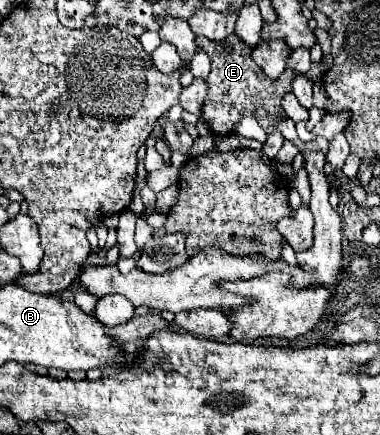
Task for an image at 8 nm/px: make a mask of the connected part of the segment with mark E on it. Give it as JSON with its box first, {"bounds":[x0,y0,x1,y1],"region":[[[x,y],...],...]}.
{"bounds":[199,35,295,137],"region":[[[237,35],[227,37],[225,41],[209,41],[209,39],[201,39],[199,45],[207,51],[207,55],[211,57],[211,73],[207,75],[207,87],[209,93],[205,97],[203,103],[203,113],[201,119],[209,125],[213,135],[219,137],[227,137],[235,133],[235,123],[241,117],[255,117],[257,123],[267,131],[273,133],[275,131],[275,123],[277,119],[283,119],[283,109],[281,109],[281,99],[287,91],[291,91],[291,83],[295,79],[291,69],[285,69],[285,73],[273,81],[269,79],[263,69],[259,65],[255,65],[255,61],[251,59],[251,47],[245,45]]]}

